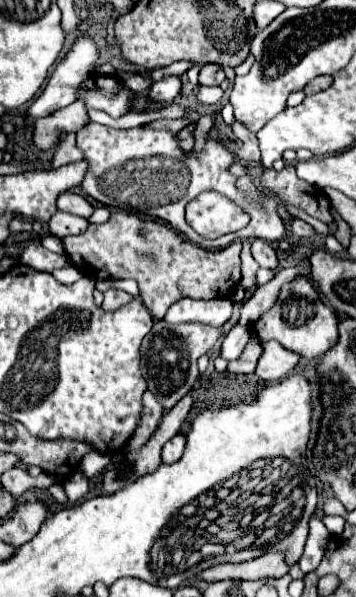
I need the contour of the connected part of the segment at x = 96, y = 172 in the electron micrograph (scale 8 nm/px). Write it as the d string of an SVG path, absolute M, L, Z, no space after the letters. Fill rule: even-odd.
M88 122L82 130L76 132L76 146L84 152L84 160L88 162L88 172L84 174L80 188L88 196L92 196L94 200L106 206L120 208L126 212L136 212L136 214L144 212L154 218L160 218L168 222L172 228L176 228L190 242L200 244L204 248L224 248L234 240L254 240L254 238L278 242L284 236L284 222L278 216L276 200L272 196L264 196L266 198L262 202L264 208L260 210L256 208L256 204L244 198L244 192L236 188L236 176L230 174L230 166L236 162L236 158L214 136L206 138L202 150L194 150L194 148L182 150L178 142L178 132L156 130L156 128L114 130L96 122ZM186 176L190 176L188 190L186 190ZM206 188L214 188L216 192L222 192L224 196L232 198L238 206L246 208L252 216L250 224L234 234L226 234L216 240L206 240L200 234L196 234L186 223L184 210L186 205Z

